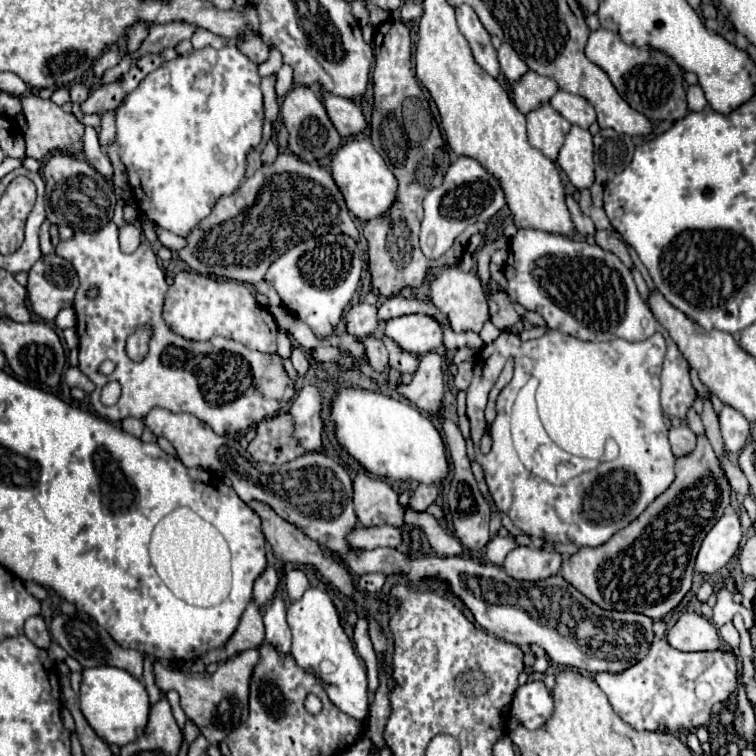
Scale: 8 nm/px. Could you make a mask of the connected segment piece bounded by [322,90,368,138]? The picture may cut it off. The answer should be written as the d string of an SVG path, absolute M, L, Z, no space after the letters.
M322 90L324 96L324 104L328 110L330 120L336 124L338 132L342 138L350 138L350 136L358 136L368 128L366 116L362 112L362 108L350 100L350 98L342 98L342 96L334 96Z

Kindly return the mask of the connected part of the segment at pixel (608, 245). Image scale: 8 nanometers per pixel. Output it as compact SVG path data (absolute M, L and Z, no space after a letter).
M596 230L594 240L596 240L596 244L598 244L600 248L604 248L604 250L616 254L628 268L632 266L632 258L630 258L630 254L628 254L628 248L618 240L616 234L610 234L610 232L606 232L606 230Z

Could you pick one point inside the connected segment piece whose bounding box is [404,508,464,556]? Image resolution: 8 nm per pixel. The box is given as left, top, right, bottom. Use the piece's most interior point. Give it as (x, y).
(444, 544)

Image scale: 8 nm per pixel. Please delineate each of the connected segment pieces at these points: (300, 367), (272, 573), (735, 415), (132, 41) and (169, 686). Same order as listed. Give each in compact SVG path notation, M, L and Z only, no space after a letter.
M296 346L296 348L292 350L292 356L290 356L290 360L292 360L294 368L298 370L298 374L300 374L300 376L304 376L310 364L308 364L308 358L306 358L306 354L304 354L304 350L302 350L300 346Z
M268 566L254 584L254 602L258 608L264 608L274 598L276 586L278 586L278 574L274 568Z
M728 404L722 406L718 414L718 422L720 422L720 432L722 432L726 448L732 454L738 454L750 436L750 422Z
M136 24L134 28L128 30L128 52L134 52L140 42L144 40L144 36L148 34L148 26L146 24Z
M256 648L244 650L238 656L226 660L214 674L204 674L202 678L186 676L180 670L170 670L162 666L160 662L154 664L154 674L156 674L156 684L160 690L176 690L180 694L180 706L184 714L200 728L200 734L208 738L210 744L220 744L230 730L240 726L248 718L248 694L250 694L250 678L260 662L260 652Z

